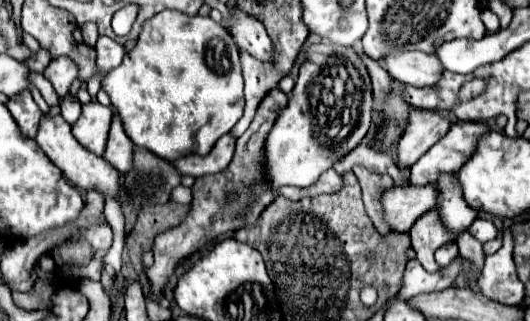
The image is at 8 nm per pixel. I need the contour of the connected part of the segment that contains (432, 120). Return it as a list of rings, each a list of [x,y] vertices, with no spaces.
[[[410,109],[410,119],[404,137],[398,143],[400,167],[410,167],[426,149],[440,141],[450,129],[450,121],[434,111]]]

